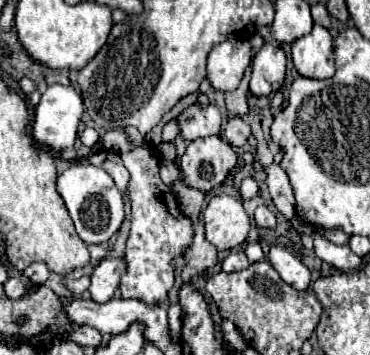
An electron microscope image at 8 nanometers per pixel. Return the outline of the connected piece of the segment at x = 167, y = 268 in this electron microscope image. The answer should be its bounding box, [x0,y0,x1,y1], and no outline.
[122,128,192,304]

